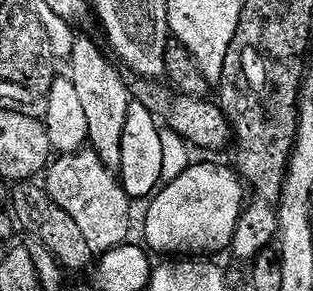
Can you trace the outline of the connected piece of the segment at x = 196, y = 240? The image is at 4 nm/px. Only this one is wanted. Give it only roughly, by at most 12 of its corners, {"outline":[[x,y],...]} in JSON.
{"outline":[[190,164],[152,195],[154,255],[228,251],[247,201],[236,169]]}

